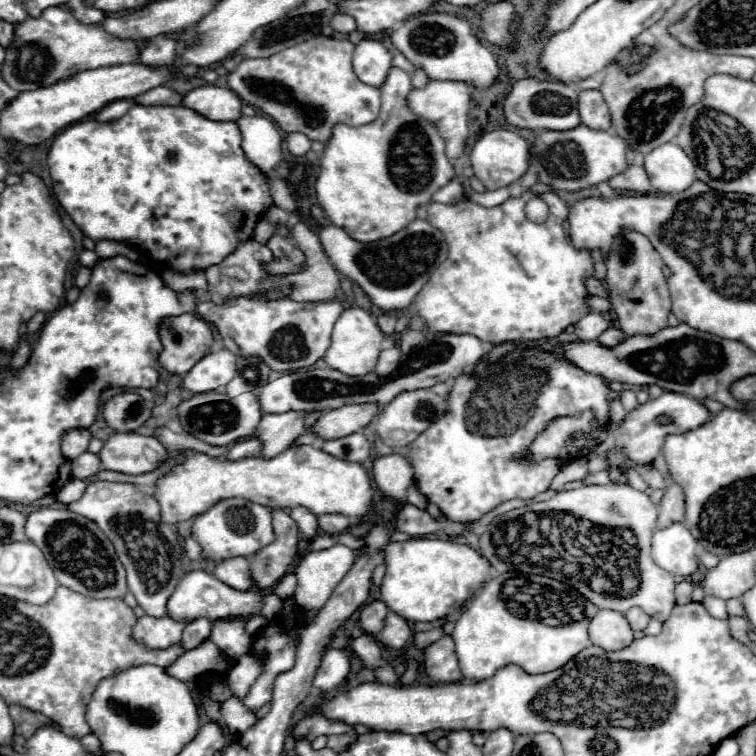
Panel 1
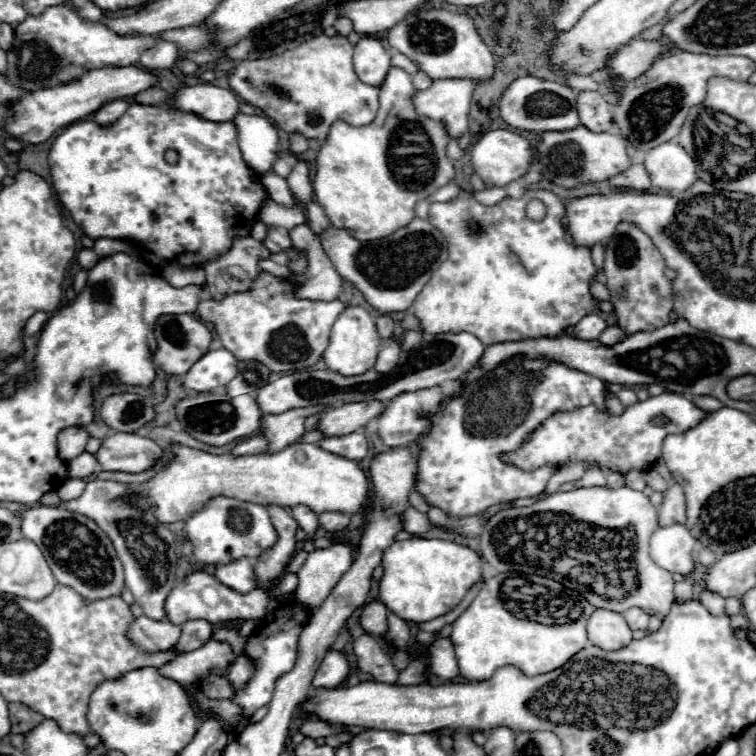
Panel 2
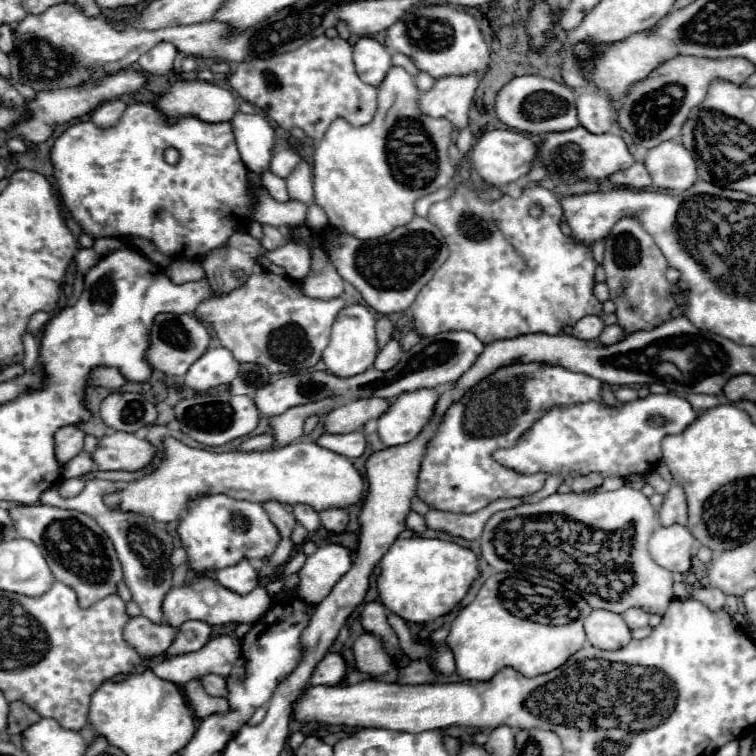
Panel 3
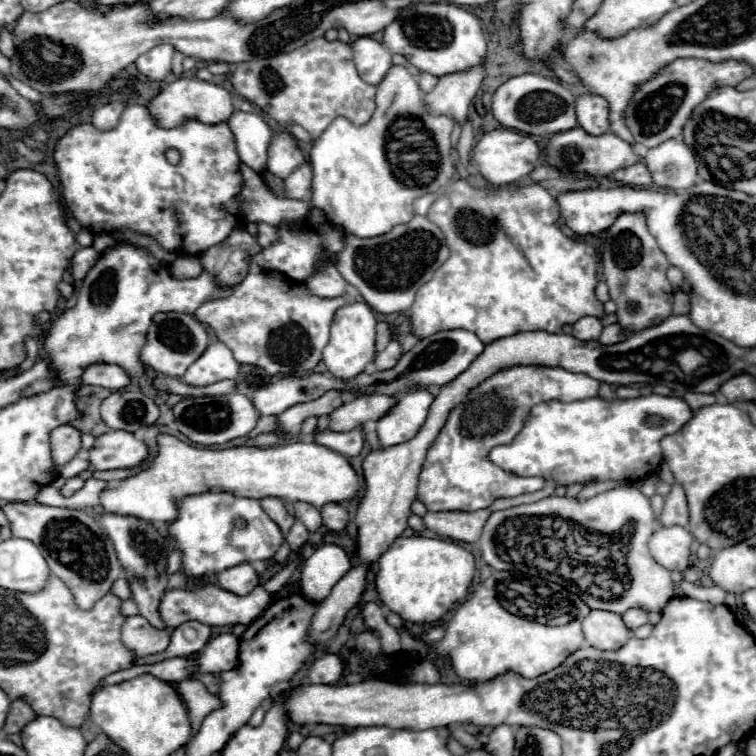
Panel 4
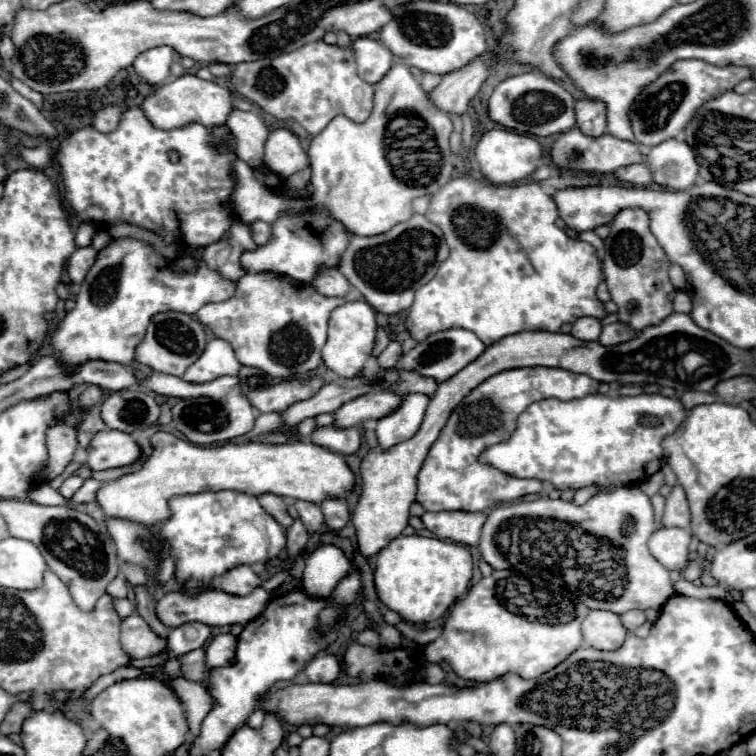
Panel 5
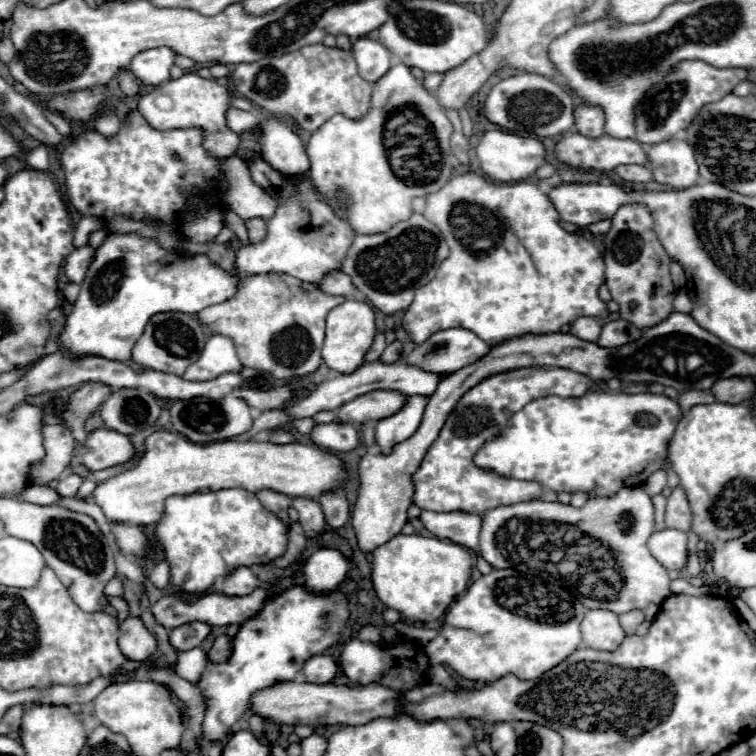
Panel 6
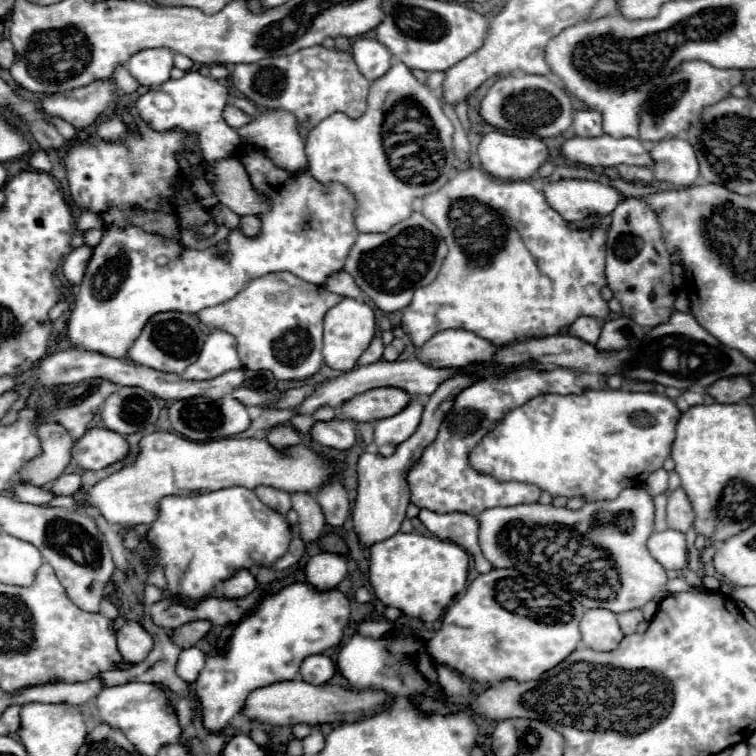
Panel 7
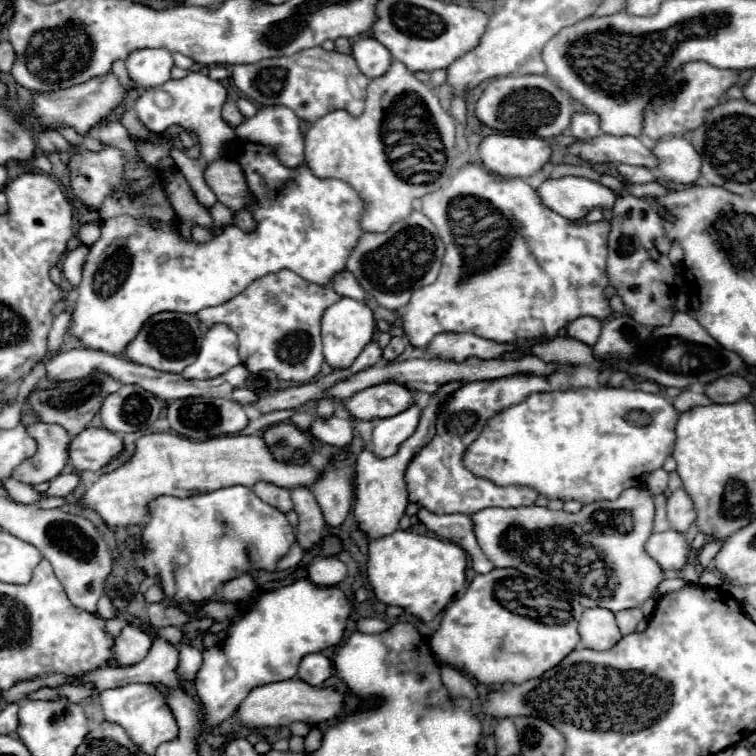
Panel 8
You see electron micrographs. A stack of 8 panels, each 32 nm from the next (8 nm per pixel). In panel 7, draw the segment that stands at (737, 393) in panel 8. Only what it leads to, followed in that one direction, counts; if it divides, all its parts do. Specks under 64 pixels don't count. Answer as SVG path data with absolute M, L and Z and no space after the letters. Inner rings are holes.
M746 376L720 378L720 380L716 380L716 384L712 384L712 388L708 388L708 394L716 402L724 402L724 404L742 402L742 400L750 398L752 392L754 392L754 386Z

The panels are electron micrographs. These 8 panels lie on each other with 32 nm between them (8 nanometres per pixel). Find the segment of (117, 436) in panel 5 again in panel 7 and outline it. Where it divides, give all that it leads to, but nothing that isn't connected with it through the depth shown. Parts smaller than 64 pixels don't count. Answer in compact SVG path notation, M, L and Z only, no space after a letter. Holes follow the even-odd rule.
M92 428L74 444L72 458L84 470L102 470L128 456L128 440L108 428Z

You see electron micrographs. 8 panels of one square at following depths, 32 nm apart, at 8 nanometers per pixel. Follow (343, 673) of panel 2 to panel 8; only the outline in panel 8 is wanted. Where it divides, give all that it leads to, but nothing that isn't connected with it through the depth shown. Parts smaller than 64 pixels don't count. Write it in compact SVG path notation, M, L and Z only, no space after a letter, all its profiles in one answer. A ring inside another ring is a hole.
M324 654L304 656L304 660L300 662L300 668L298 668L298 676L312 686L320 686L322 682L326 682L332 676L332 672L334 672L332 662Z

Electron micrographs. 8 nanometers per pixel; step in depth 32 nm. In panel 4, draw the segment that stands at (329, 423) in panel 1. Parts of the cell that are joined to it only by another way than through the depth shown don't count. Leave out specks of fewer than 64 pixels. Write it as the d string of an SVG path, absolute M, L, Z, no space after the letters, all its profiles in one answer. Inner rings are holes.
M358 396L330 414L328 430L350 432L354 428L362 428L364 422L378 420L380 416L384 416L394 402L396 400L392 396Z

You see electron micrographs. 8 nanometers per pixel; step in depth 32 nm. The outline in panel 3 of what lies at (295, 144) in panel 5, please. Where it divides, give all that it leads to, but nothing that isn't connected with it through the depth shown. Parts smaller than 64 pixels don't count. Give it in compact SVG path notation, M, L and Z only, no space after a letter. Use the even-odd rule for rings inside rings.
M290 142L278 144L278 146L276 146L276 152L274 152L274 156L272 156L270 172L274 172L274 174L280 176L280 178L286 178L300 160L302 160L300 154L292 148Z

